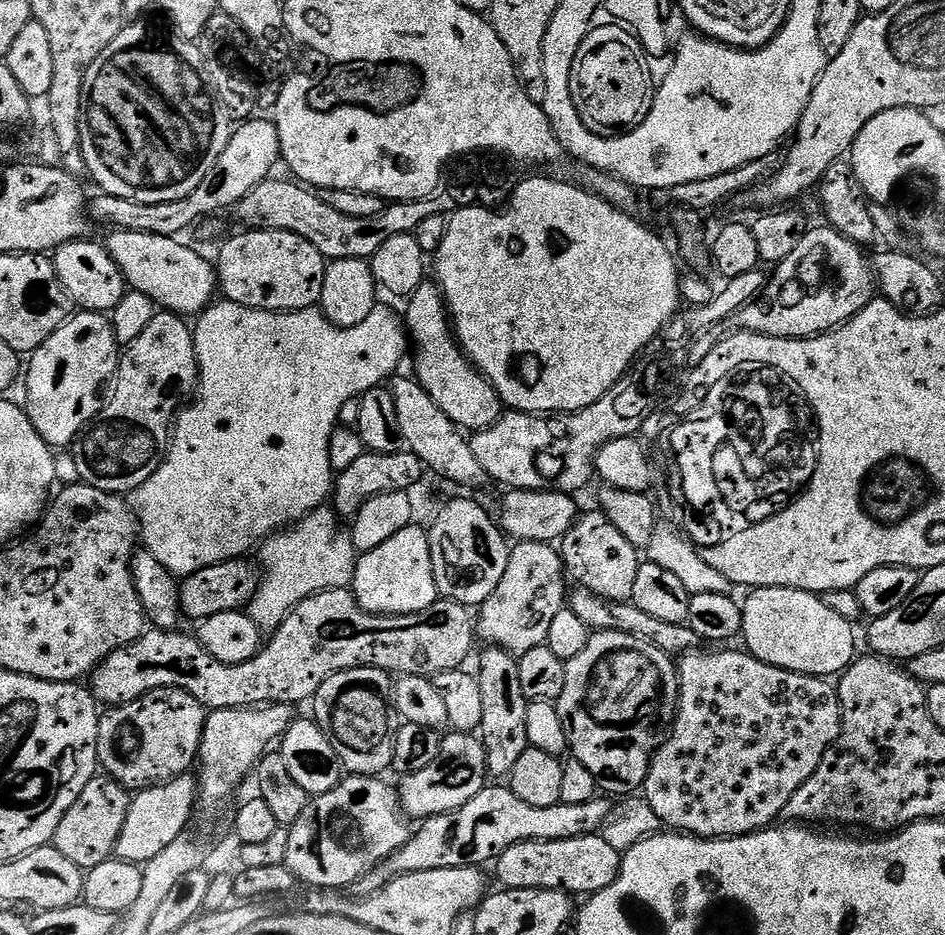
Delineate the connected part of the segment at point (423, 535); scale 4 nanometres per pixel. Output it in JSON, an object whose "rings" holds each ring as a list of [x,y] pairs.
{"rings":[[[418,524],[406,525],[394,534],[394,538],[382,542],[382,546],[374,546],[374,550],[357,559],[350,590],[362,610],[383,616],[405,616],[418,614],[436,604],[438,591],[428,532],[420,529]]]}

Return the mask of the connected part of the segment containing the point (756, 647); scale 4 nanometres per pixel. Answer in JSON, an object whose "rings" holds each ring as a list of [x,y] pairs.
{"rings":[[[757,588],[747,593],[742,607],[744,609],[742,640],[748,643],[745,644],[747,651],[770,666],[807,676],[836,678],[857,659],[857,629],[850,622],[846,622],[846,618],[834,614],[834,610],[830,610],[830,606],[826,606],[826,602],[817,593],[803,592],[800,588]]]}

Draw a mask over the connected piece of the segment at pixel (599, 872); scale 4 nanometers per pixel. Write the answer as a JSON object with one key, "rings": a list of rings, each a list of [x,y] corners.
{"rings":[[[603,834],[561,840],[531,840],[510,846],[494,861],[499,887],[558,890],[576,898],[587,898],[593,892],[606,890],[618,878],[622,853],[606,842]]]}

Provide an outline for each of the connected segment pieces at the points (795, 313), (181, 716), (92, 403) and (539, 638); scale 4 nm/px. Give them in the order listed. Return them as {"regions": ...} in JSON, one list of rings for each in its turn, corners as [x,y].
{"regions":[[[[821,226],[821,228],[814,227],[808,230],[798,246],[791,251],[790,256],[784,261],[775,265],[774,274],[771,273],[767,277],[767,283],[763,288],[763,292],[760,293],[755,299],[749,301],[747,305],[739,312],[732,315],[730,319],[730,324],[733,329],[739,330],[741,332],[753,332],[754,334],[762,334],[763,336],[769,336],[770,338],[786,338],[787,340],[809,340],[811,336],[821,336],[824,332],[833,332],[836,328],[840,328],[846,322],[850,322],[850,318],[854,318],[854,314],[858,314],[862,310],[866,310],[866,306],[870,306],[870,302],[877,299],[878,296],[878,277],[876,271],[872,268],[872,261],[866,255],[864,257],[865,249],[859,244],[850,242],[842,234],[838,234],[827,226]]],[[[159,688],[134,702],[109,707],[98,730],[99,767],[126,789],[168,784],[197,763],[206,709],[186,690]]],[[[83,310],[71,315],[31,353],[24,374],[27,388],[24,409],[50,448],[69,447],[84,428],[99,417],[104,405],[102,390],[115,381],[119,357],[120,345],[111,319],[103,313]]],[[[537,540],[513,543],[501,582],[478,608],[474,620],[475,635],[479,639],[481,636],[485,645],[501,648],[517,658],[526,654],[526,650],[534,650],[534,646],[545,643],[553,619],[566,608],[564,584],[564,560],[552,544]]]]}

